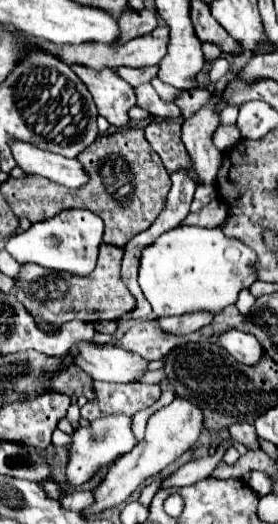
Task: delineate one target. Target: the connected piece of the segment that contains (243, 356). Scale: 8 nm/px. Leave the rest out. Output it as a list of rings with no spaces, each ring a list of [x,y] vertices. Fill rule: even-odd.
[[[229,328],[221,334],[219,346],[223,346],[235,360],[243,362],[243,364],[257,364],[257,360],[261,358],[261,344],[255,336],[251,336],[249,332],[237,330],[237,328]]]

